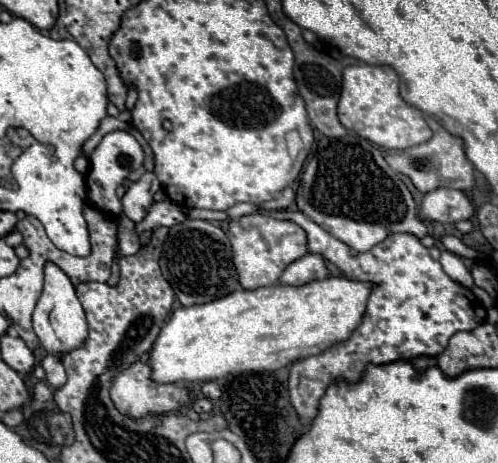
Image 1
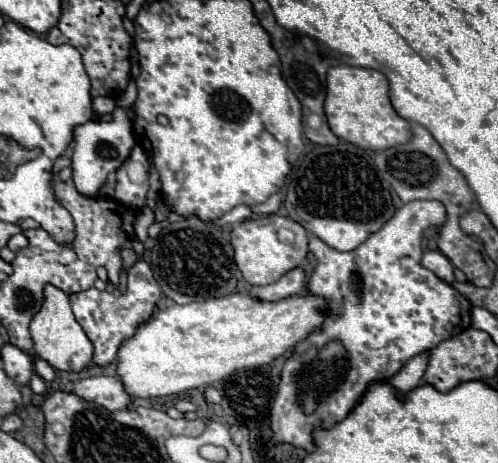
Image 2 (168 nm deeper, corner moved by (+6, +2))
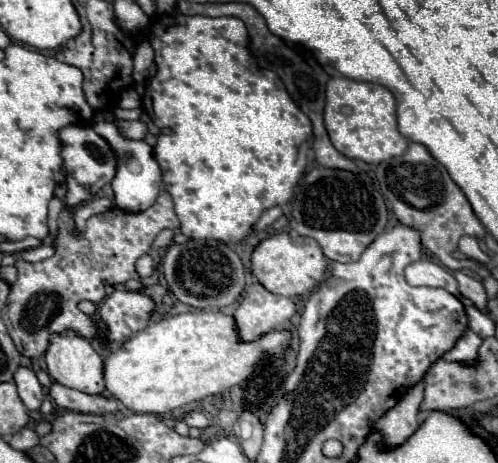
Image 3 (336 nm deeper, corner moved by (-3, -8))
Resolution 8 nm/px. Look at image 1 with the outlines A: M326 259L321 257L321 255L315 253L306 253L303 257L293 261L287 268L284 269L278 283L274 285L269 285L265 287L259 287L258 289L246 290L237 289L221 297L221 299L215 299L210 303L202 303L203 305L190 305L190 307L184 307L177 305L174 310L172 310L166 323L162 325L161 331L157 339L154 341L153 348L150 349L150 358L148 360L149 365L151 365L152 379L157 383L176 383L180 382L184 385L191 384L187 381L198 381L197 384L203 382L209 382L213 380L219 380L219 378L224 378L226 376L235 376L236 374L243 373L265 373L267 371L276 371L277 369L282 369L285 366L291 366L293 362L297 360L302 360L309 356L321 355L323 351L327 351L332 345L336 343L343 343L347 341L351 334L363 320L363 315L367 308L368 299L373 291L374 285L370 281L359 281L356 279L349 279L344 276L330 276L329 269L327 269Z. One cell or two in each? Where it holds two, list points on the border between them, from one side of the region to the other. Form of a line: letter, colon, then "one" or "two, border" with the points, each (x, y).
A: two, border (330, 276), (298, 285), (279, 282)

